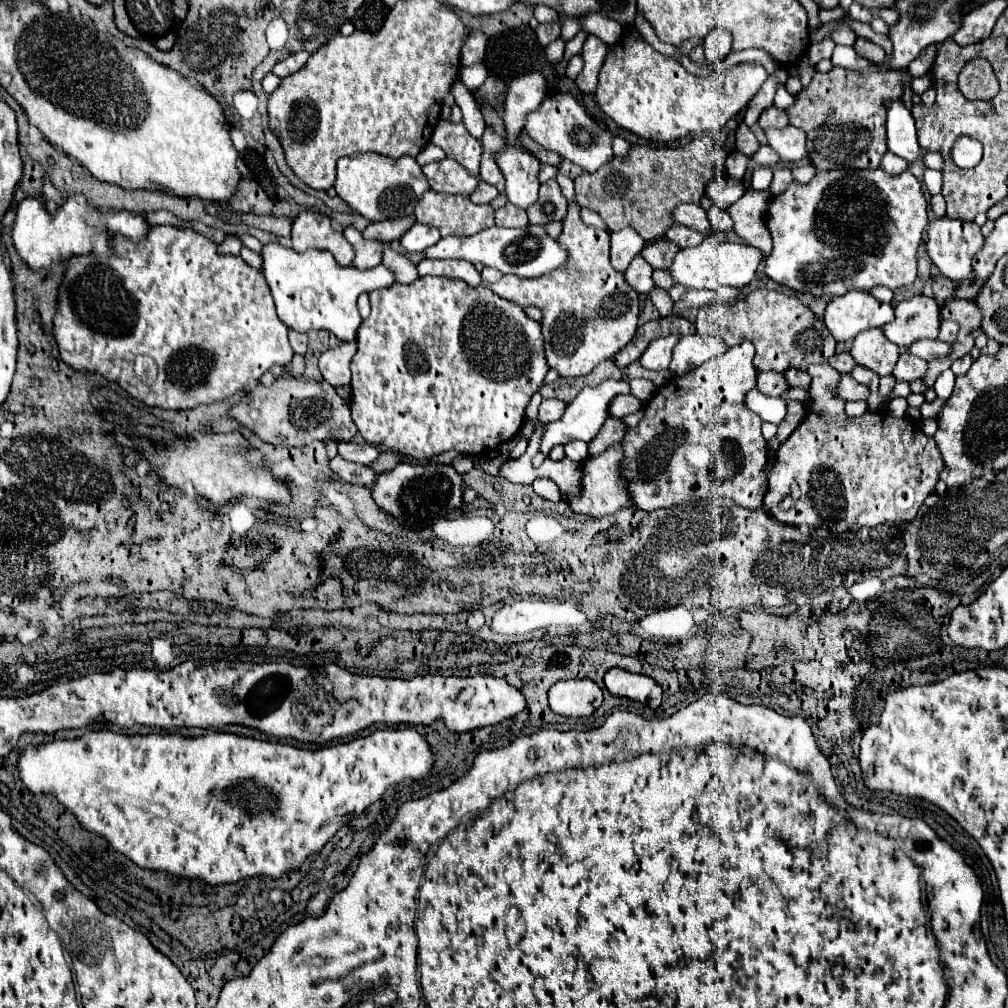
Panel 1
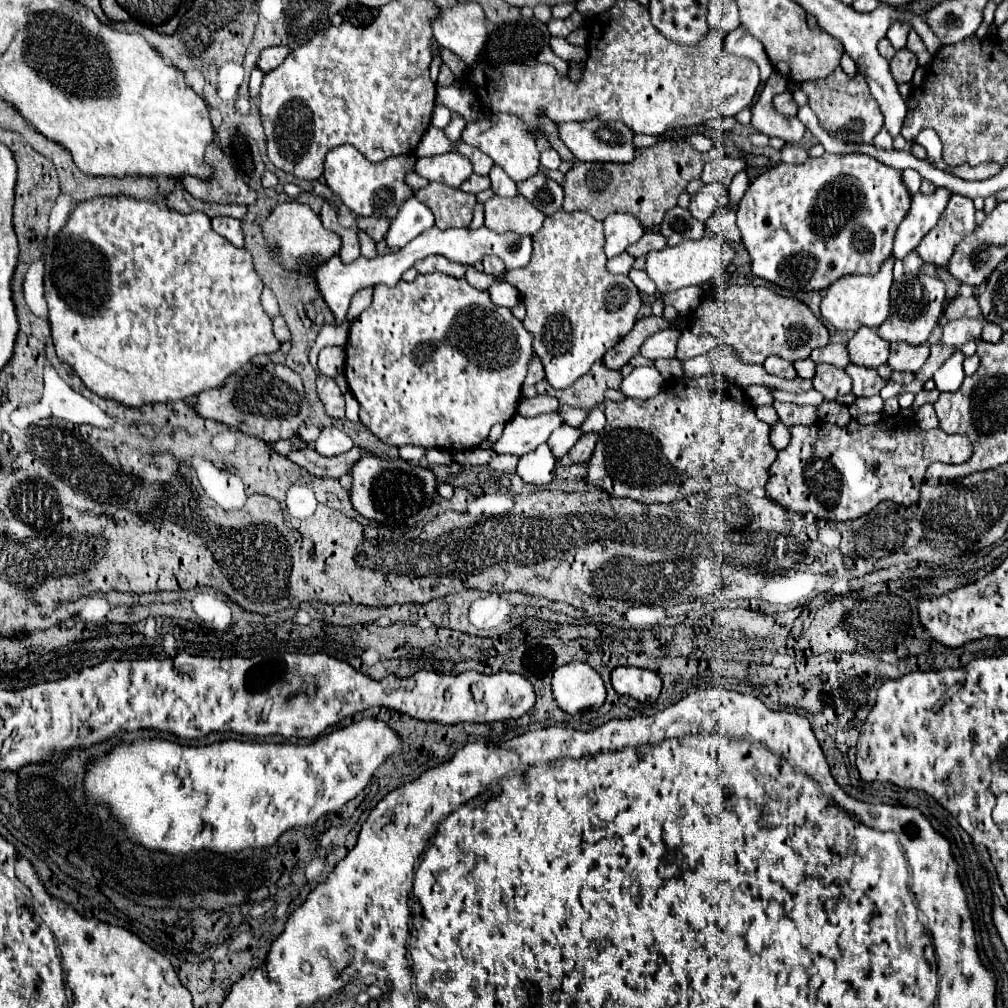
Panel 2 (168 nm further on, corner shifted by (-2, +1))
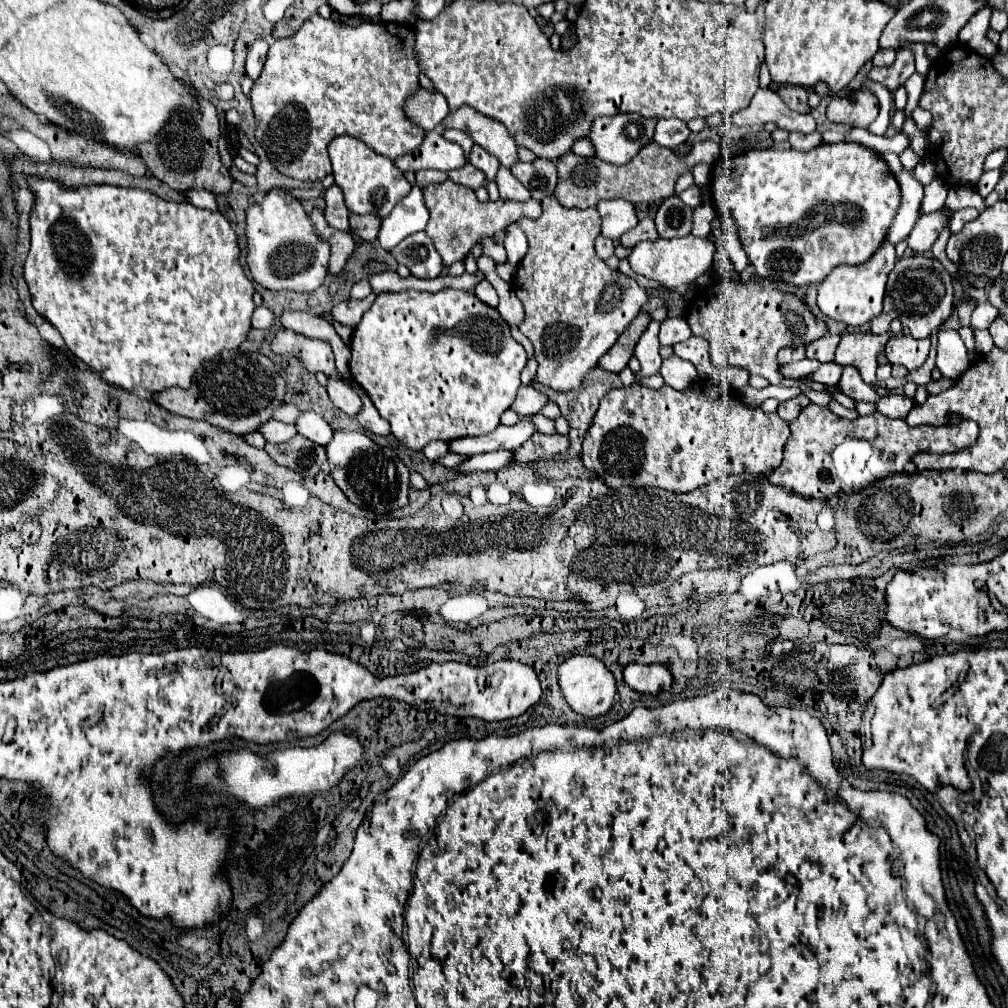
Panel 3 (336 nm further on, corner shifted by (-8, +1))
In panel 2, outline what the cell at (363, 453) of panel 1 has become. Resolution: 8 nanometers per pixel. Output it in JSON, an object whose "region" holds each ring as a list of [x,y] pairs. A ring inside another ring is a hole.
{"region":[[[323,428],[319,440],[315,442],[315,450],[323,456],[339,456],[349,452],[353,446],[353,440],[337,428]]]}

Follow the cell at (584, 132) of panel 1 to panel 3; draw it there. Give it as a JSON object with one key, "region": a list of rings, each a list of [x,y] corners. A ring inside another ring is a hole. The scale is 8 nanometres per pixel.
{"region":[[[633,112],[601,116],[593,122],[591,140],[597,156],[609,164],[625,164],[641,146],[649,144],[655,132],[655,118],[645,118]]]}

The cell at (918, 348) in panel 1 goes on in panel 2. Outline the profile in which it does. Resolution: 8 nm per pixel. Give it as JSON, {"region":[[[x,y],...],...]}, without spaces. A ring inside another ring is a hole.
{"region":[[[973,318],[973,320],[955,320],[947,326],[943,326],[943,334],[941,334],[941,344],[943,346],[963,346],[969,340],[975,340],[981,336],[983,330],[983,322]]]}

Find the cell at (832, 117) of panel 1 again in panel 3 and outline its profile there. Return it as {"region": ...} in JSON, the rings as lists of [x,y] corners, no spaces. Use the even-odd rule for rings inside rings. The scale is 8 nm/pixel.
{"region":[[[817,84],[815,92],[821,98],[827,98],[827,118],[831,122],[843,122],[859,128],[867,128],[879,114],[879,100],[869,90],[859,90],[843,98],[831,98],[825,84]]]}

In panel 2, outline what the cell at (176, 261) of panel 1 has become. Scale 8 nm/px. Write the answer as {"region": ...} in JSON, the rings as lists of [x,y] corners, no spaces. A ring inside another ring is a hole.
{"region":[[[123,196],[81,202],[53,242],[45,264],[45,296],[49,304],[49,326],[57,356],[61,362],[69,364],[75,374],[79,374],[81,382],[89,390],[93,390],[101,398],[111,398],[125,406],[143,406],[149,402],[179,402],[197,396],[199,392],[205,392],[209,388],[219,388],[241,368],[245,368],[251,358],[259,354],[269,356],[281,348],[281,342],[273,334],[273,320],[261,306],[263,282],[253,266],[251,254],[247,250],[235,248],[229,240],[223,240],[223,236],[215,234],[211,228],[211,220],[201,212],[181,214],[171,208],[161,208],[153,202],[139,202]]]}

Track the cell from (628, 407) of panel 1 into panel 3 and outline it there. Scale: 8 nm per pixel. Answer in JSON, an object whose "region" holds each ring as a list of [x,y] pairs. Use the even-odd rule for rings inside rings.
{"region":[[[651,322],[647,332],[639,338],[637,346],[635,346],[635,358],[641,362],[641,372],[637,374],[637,383],[641,381],[643,376],[652,376],[661,368],[661,354],[659,354],[659,340],[657,340],[657,332],[659,332],[659,322]]]}

